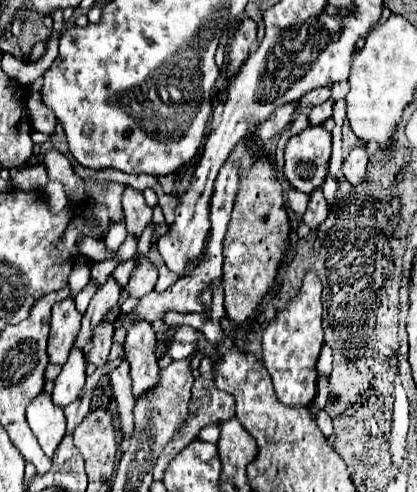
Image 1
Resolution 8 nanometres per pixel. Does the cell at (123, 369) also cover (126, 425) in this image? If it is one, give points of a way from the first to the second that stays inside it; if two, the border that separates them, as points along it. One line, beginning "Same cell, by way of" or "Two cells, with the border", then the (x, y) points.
Same cell, by way of (123, 397)

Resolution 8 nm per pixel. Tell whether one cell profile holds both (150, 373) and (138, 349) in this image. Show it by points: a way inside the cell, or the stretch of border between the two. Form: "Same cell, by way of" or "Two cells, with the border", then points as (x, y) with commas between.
Same cell, by way of (151, 370)

